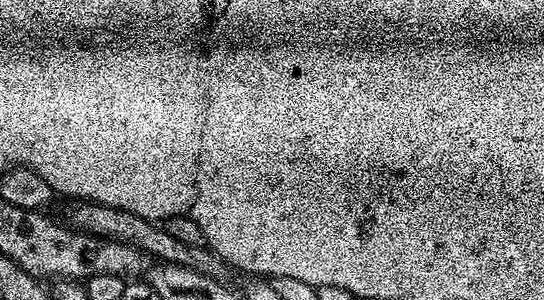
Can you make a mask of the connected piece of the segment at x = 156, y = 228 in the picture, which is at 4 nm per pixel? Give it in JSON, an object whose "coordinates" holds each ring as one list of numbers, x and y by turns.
{"coordinates":[[80,201,72,209,70,224,73,229,80,229,92,237,107,237,109,241,121,241,133,245,141,253,160,263,181,265,190,271,198,271,202,275,210,275,217,279,227,278,230,267,217,253,213,253,207,244,194,247,190,243,182,243,170,236,170,231,164,229,163,224,142,219,142,215,134,215,130,211,122,211,118,207,106,207,96,201]]}

